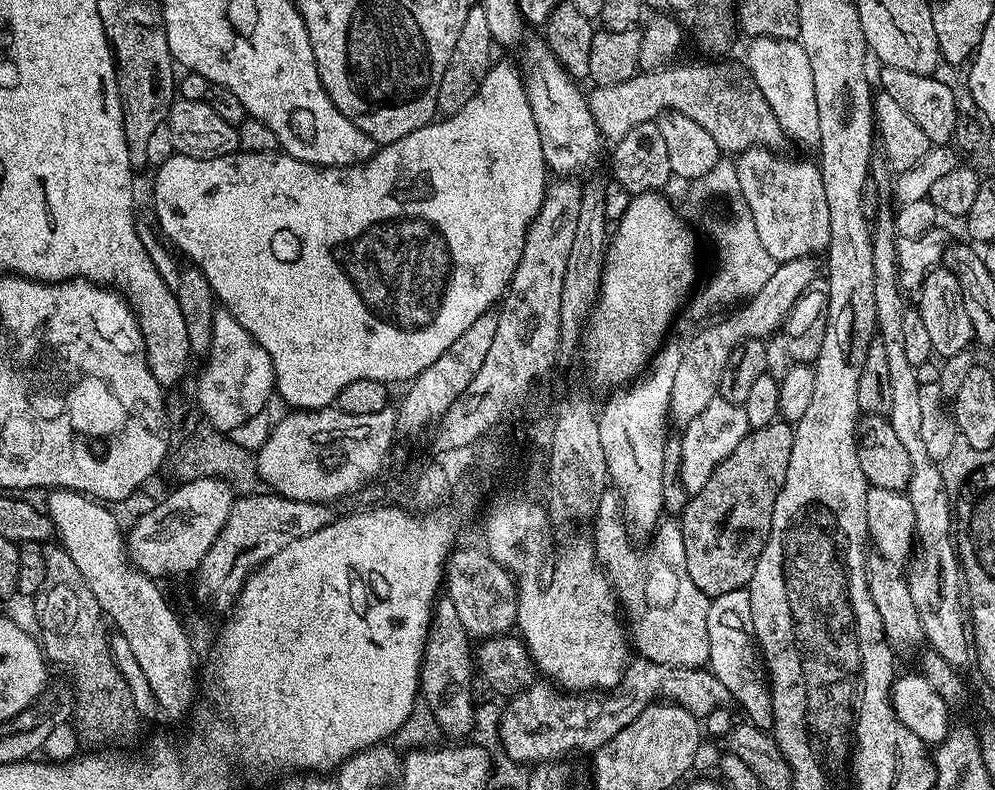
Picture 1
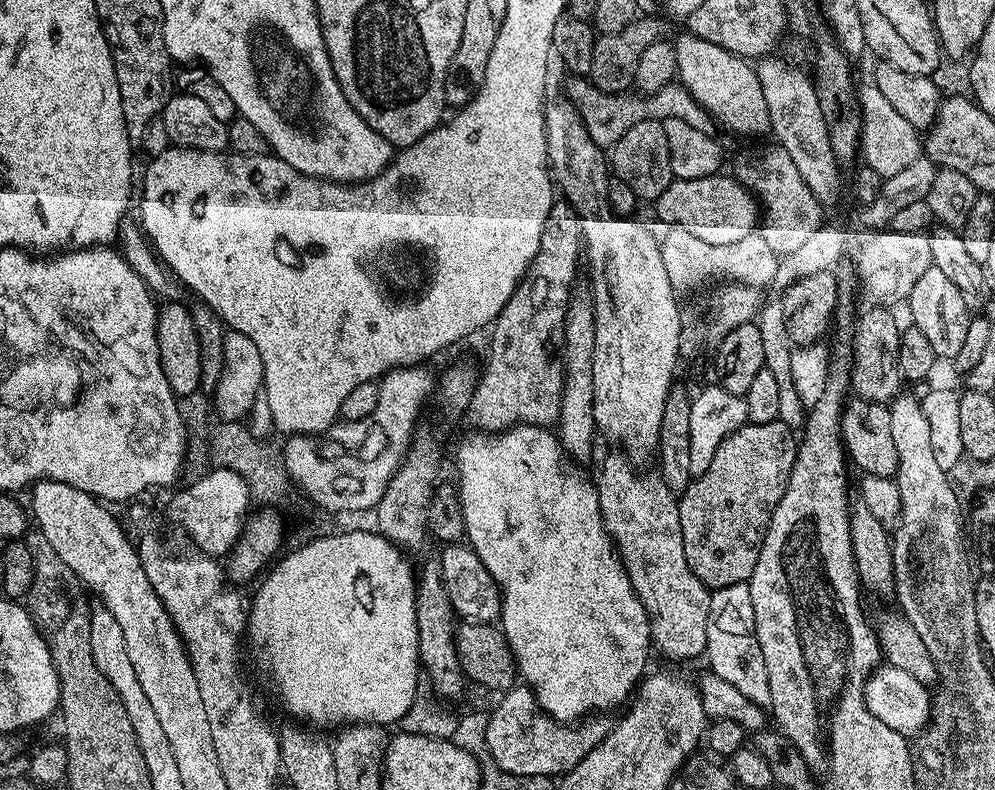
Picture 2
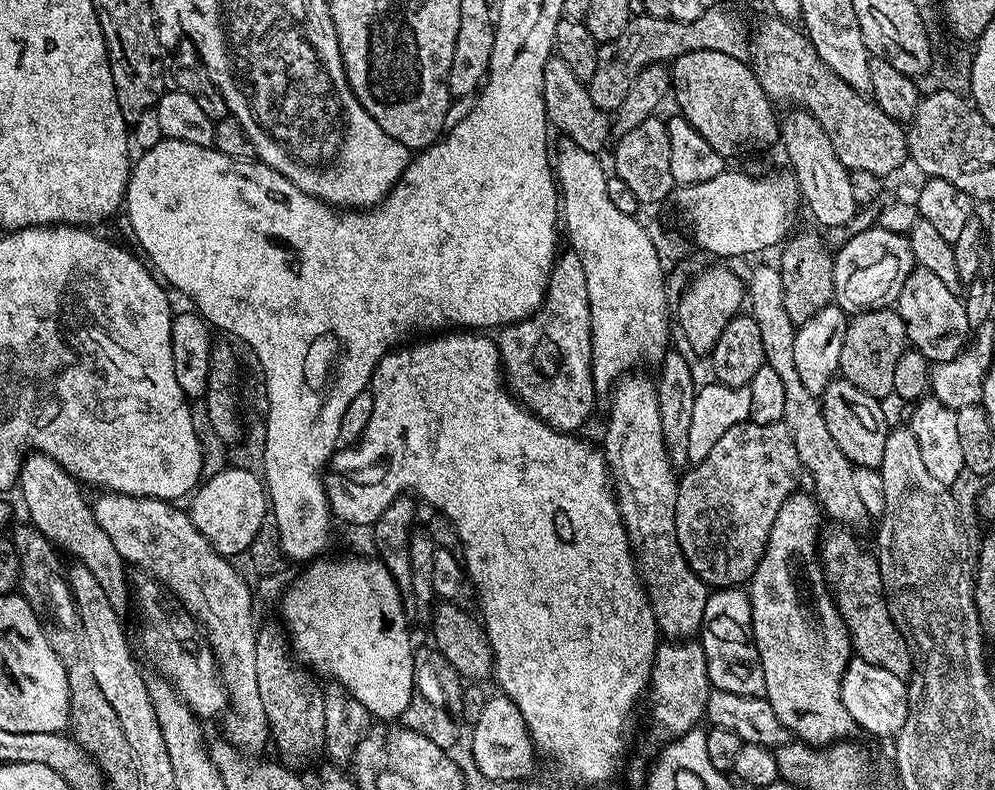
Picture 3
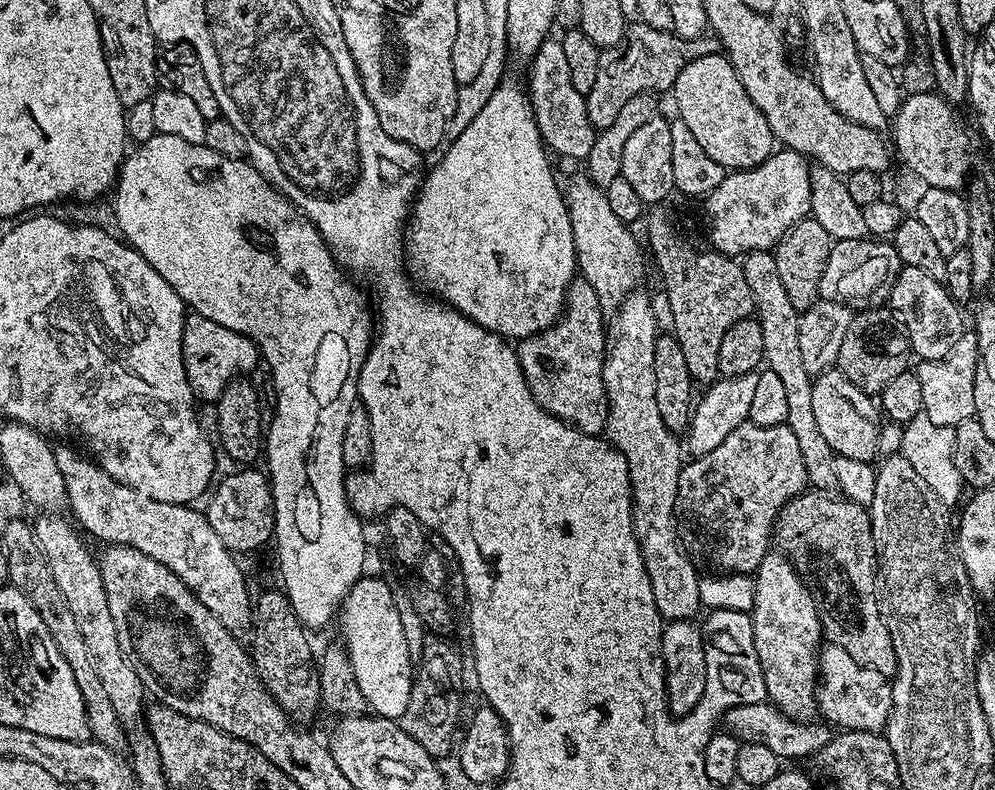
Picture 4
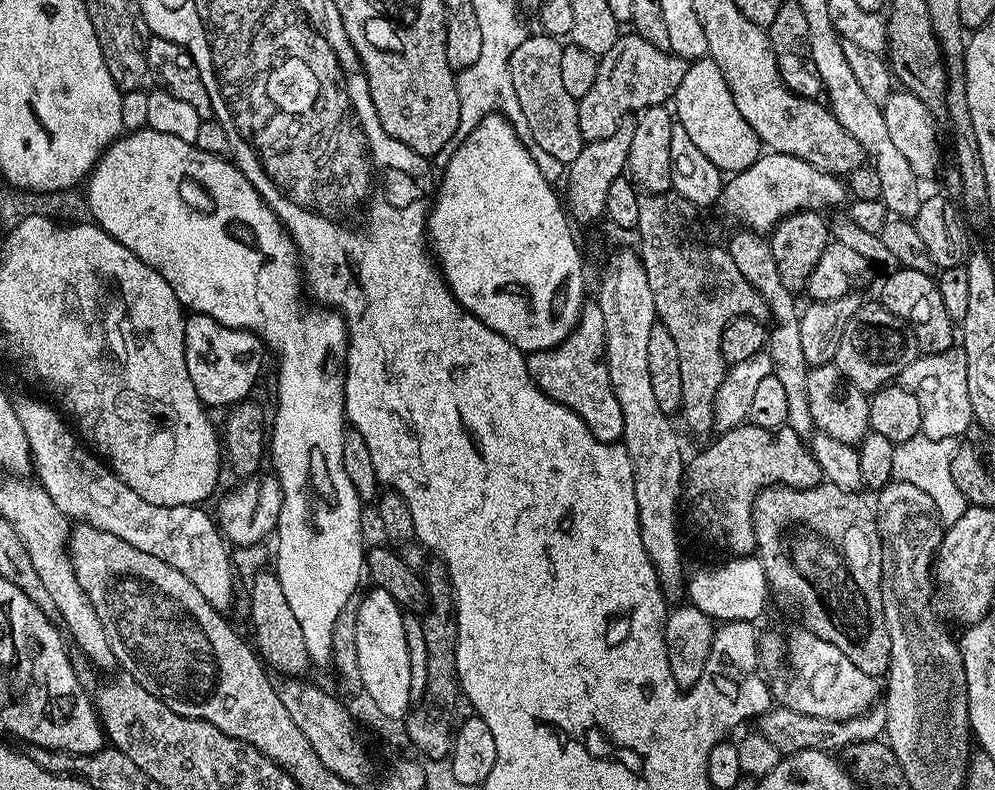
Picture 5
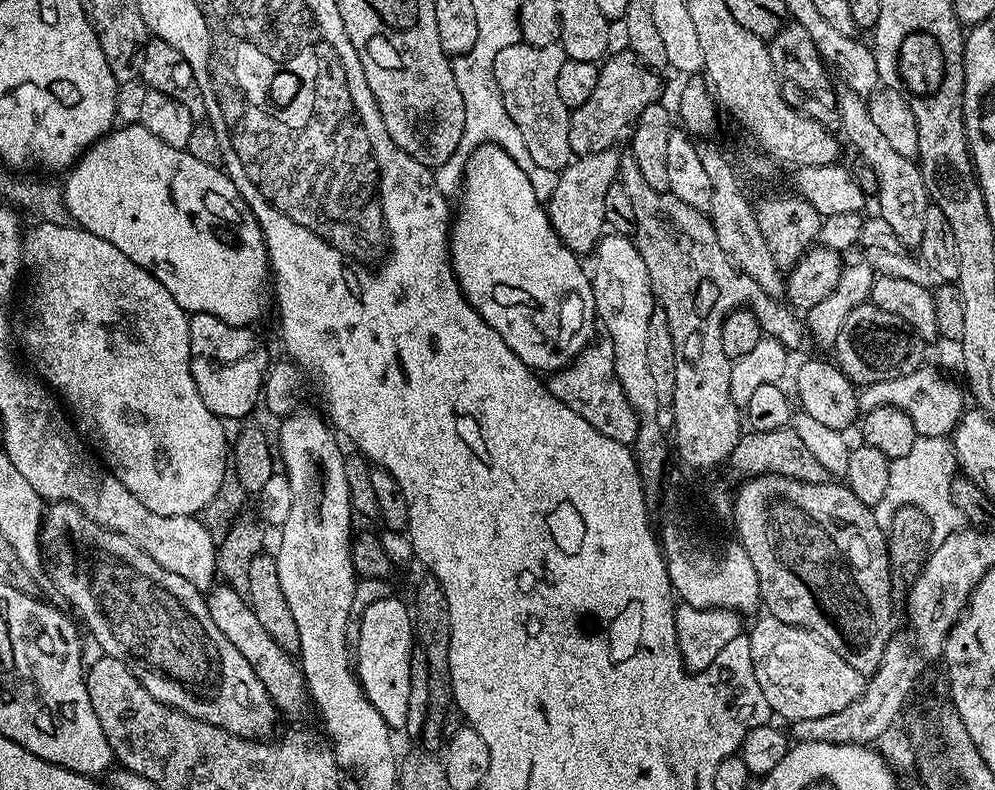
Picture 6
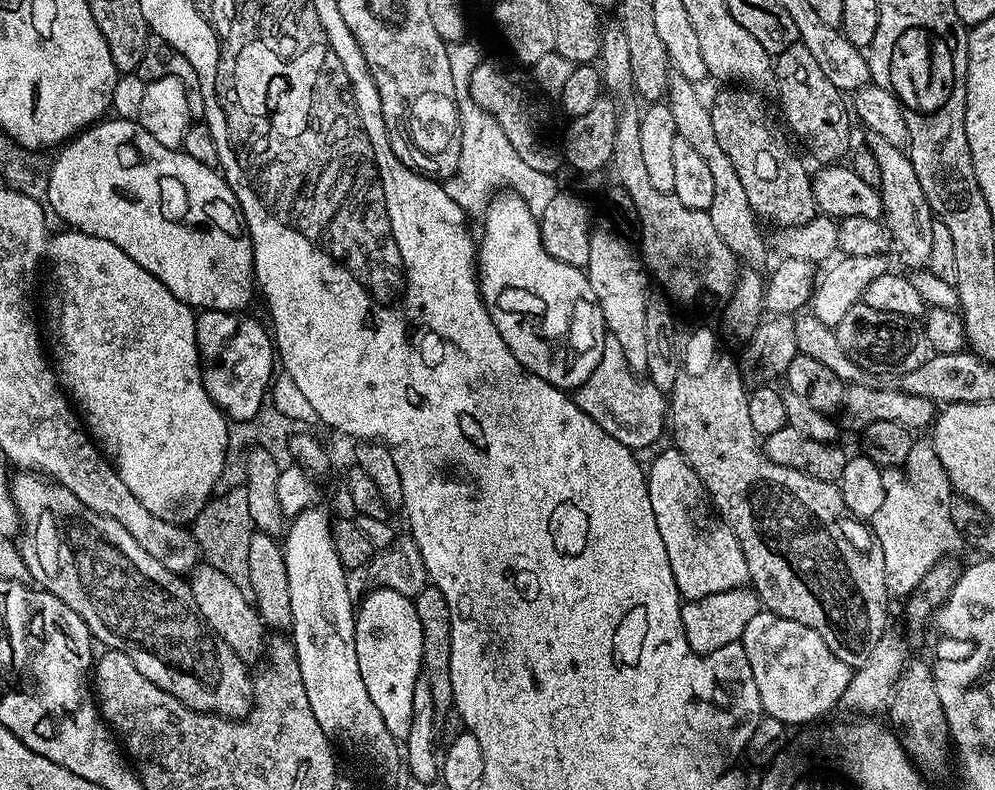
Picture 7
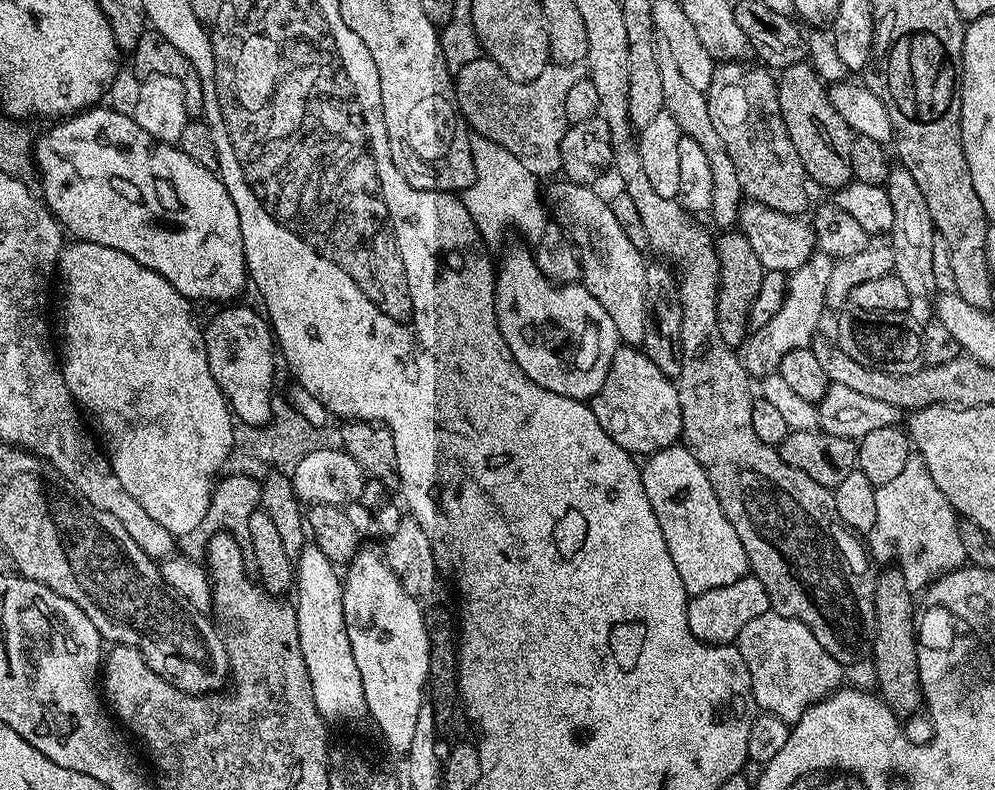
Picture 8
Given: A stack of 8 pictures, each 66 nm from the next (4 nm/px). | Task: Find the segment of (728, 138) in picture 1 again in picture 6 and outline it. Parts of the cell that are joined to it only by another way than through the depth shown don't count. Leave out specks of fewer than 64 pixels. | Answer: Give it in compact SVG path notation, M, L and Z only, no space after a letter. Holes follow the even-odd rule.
M519 43L506 46L494 60L494 76L500 86L504 105L516 129L530 150L530 158L545 172L560 172L574 159L570 146L570 109L558 98L558 70L562 70L565 57L556 46L534 46Z

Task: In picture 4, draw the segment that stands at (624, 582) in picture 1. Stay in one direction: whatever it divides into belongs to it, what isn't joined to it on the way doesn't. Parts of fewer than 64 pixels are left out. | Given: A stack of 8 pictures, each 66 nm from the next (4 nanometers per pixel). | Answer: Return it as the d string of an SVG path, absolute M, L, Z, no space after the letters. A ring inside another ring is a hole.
M640 290L629 293L625 297L619 308L615 309L616 316L610 320L610 333L606 344L606 353L604 355L604 385L606 386L606 398L608 399L608 427L606 429L607 439L610 441L613 448L616 448L622 454L622 458L626 458L626 466L630 474L630 486L632 487L632 525L634 526L634 534L640 543L640 553L644 559L646 566L646 574L650 578L650 586L654 590L654 602L658 606L661 617L665 621L671 622L674 620L692 620L695 617L696 611L701 611L702 605L699 598L699 582L701 577L696 574L698 571L697 565L693 563L687 552L684 551L680 538L676 530L676 495L678 494L678 478L680 477L680 469L682 467L682 459L680 460L680 448L682 452L682 444L678 441L677 433L674 433L666 428L662 422L661 415L658 414L657 399L654 398L654 348L658 329L656 329L656 312L652 309L652 304L646 297L640 293Z

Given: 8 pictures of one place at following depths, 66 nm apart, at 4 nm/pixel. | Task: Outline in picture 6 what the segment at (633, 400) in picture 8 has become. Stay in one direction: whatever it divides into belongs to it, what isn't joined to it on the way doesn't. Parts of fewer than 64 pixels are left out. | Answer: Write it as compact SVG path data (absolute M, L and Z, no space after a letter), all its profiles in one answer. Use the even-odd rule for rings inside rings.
M607 338L597 339L567 368L551 373L546 383L550 394L554 394L558 402L570 406L574 414L582 414L582 418L586 418L586 422L590 422L594 430L606 434L606 438L614 438L614 442L635 445L641 417L637 416L636 411L630 406L622 390L622 382L618 382L618 374L614 368L614 342Z

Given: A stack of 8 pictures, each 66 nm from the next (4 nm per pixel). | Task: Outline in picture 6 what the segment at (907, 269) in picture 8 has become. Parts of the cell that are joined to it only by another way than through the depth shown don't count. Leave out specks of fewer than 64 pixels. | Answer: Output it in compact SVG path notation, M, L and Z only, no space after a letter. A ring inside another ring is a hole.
M841 87L837 95L837 110L839 112L839 127L844 127L843 139L856 147L856 152L861 161L864 161L878 178L878 192L875 199L880 202L878 214L886 218L890 230L894 230L897 241L905 249L919 249L922 242L922 230L925 229L926 210L930 206L928 191L920 173L920 165L911 156L898 154L893 150L890 141L886 139L874 126L870 118L868 101L856 92L851 92L846 87Z

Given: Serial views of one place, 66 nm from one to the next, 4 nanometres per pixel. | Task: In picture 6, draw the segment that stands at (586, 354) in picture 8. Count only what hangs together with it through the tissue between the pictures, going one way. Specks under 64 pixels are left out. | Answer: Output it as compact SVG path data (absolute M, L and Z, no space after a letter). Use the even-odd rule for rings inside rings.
M483 144L481 148L474 150L472 156L468 157L462 181L462 195L459 200L460 209L457 212L455 209L454 219L450 224L450 251L452 253L452 268L456 271L456 281L460 283L460 288L464 291L464 296L470 302L470 306L474 306L476 313L500 335L502 342L506 342L506 346L510 346L510 350L514 350L514 354L518 354L518 358L526 367L540 374L551 374L559 372L562 368L567 368L589 344L593 343L594 337L597 335L597 333L595 334L596 328L598 332L596 299L592 293L589 273L587 271L584 273L584 268L580 265L581 257L577 253L571 252L558 238L548 217L548 209L542 203L541 197L536 195L530 178L522 170L522 166L518 166L514 162L514 158L510 158L510 154L506 154L506 150L498 144Z

